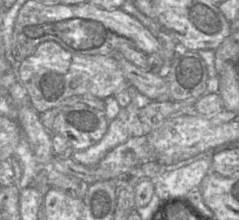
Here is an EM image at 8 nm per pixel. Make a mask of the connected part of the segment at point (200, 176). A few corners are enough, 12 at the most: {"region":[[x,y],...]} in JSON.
{"region":[[204,152],[187,166],[153,179],[162,203],[186,199],[211,172]]}

